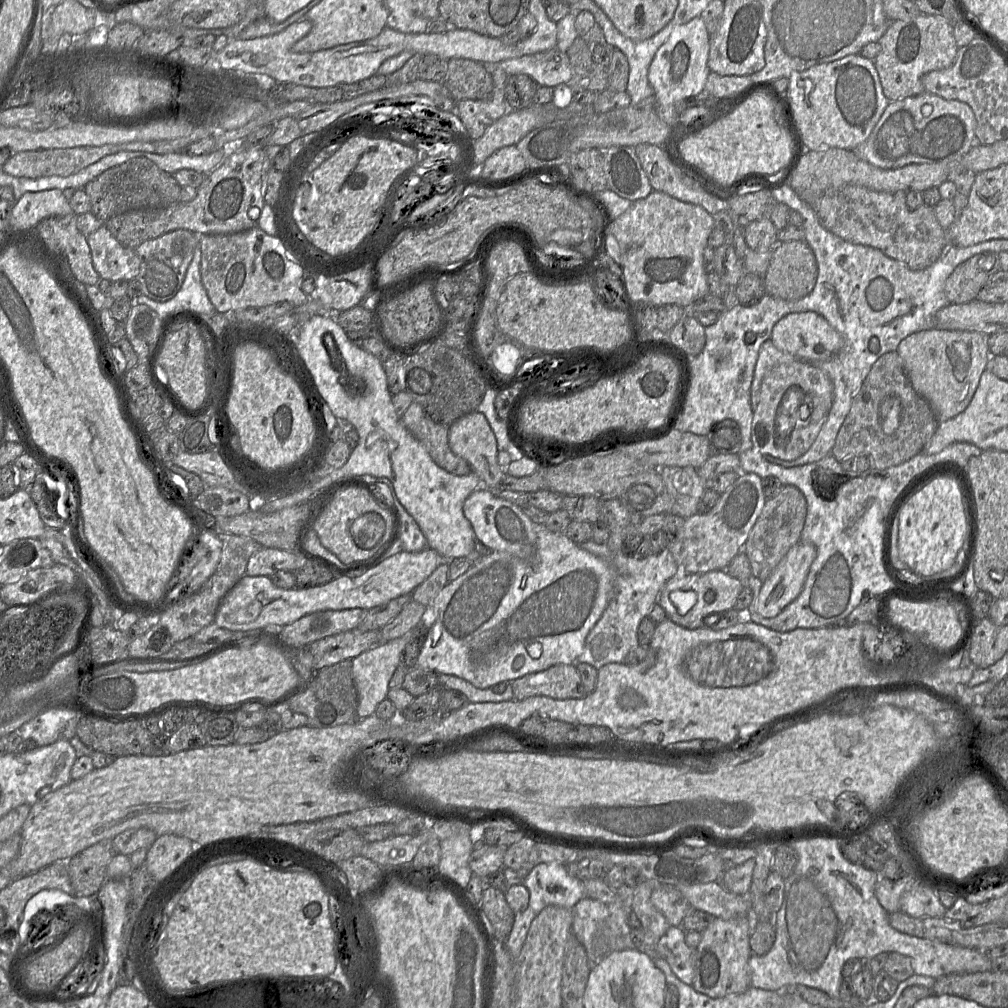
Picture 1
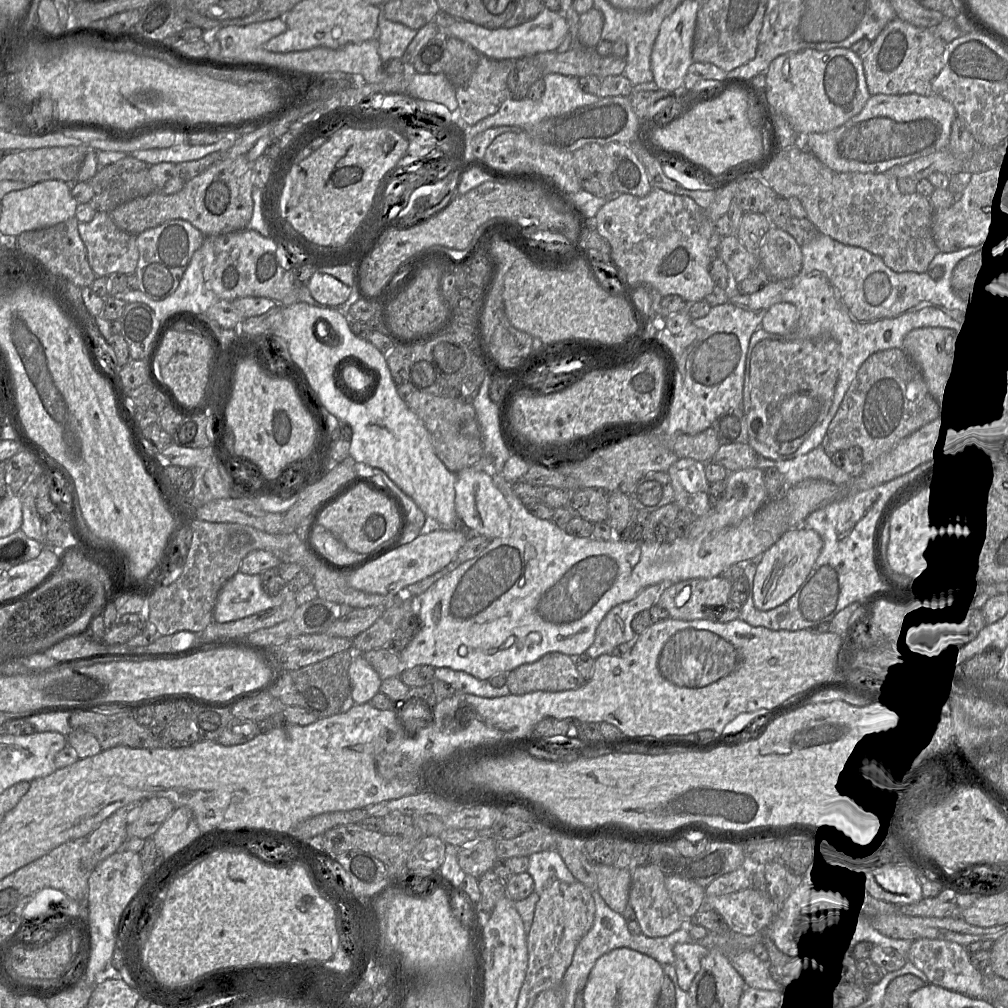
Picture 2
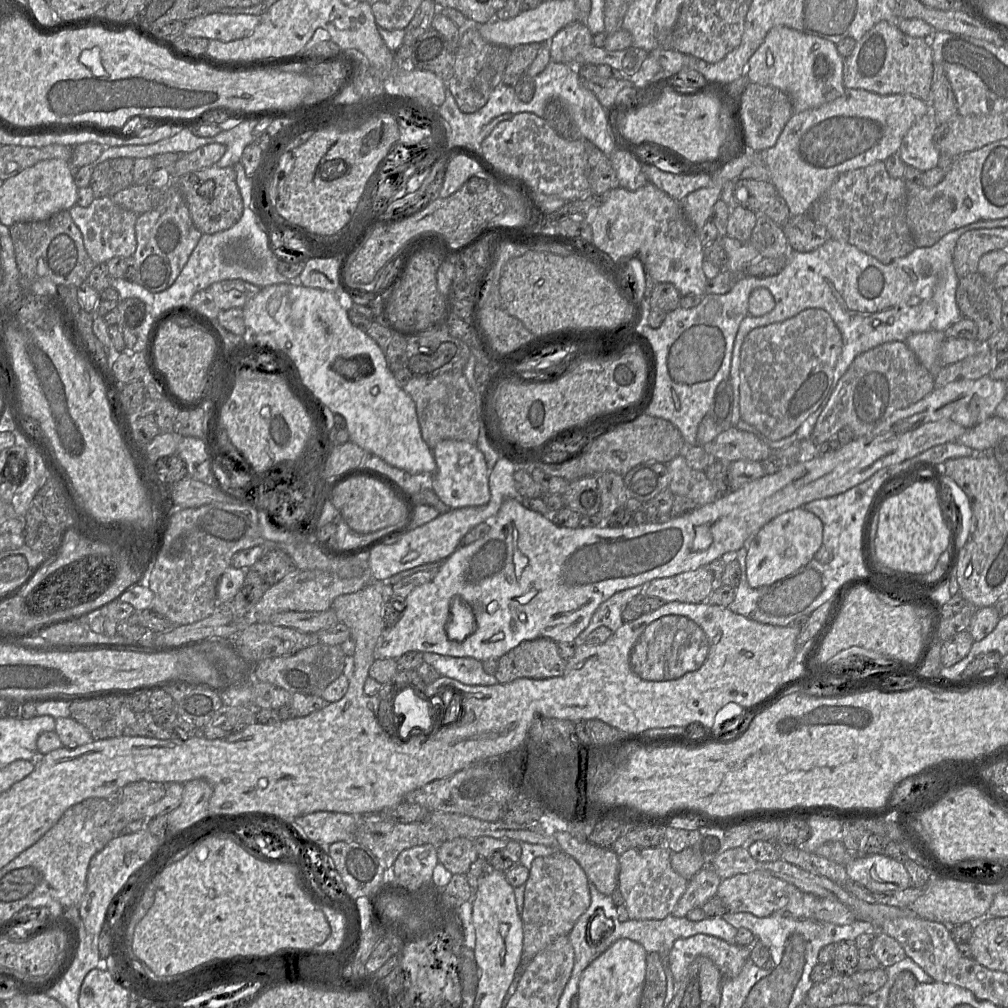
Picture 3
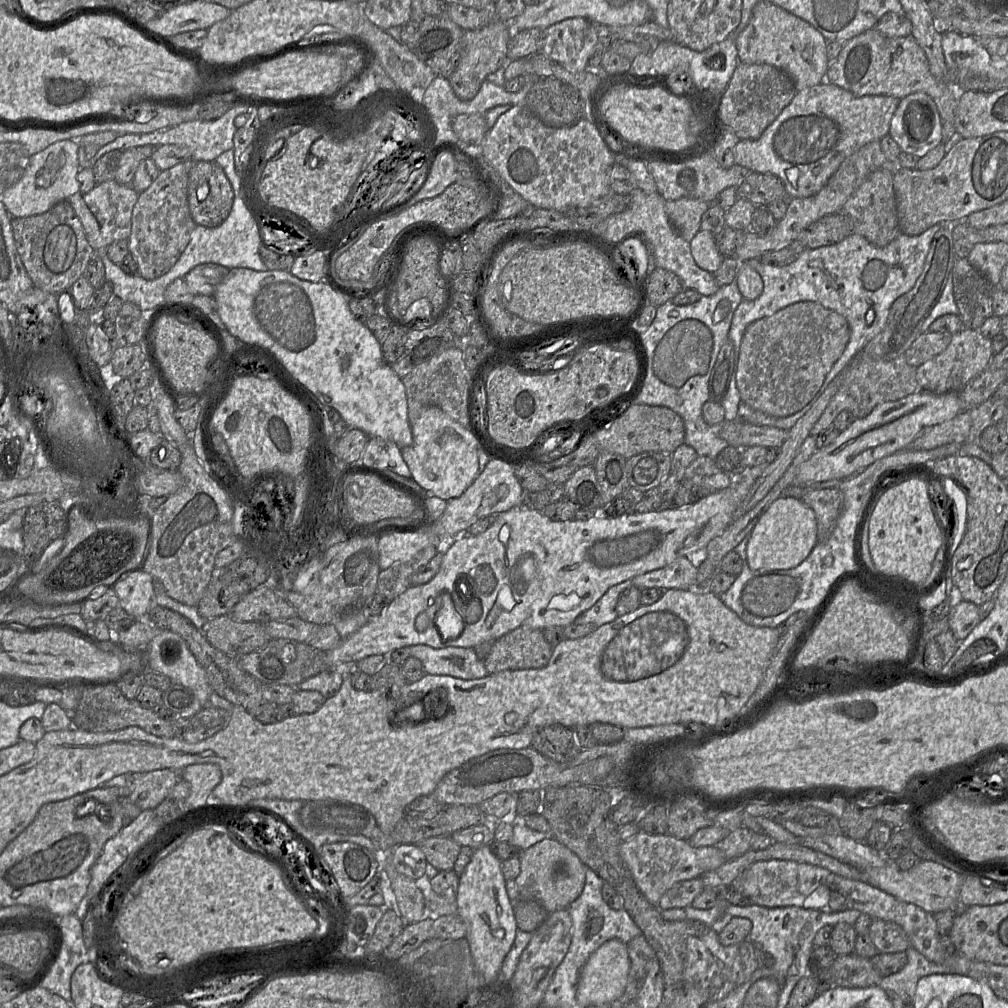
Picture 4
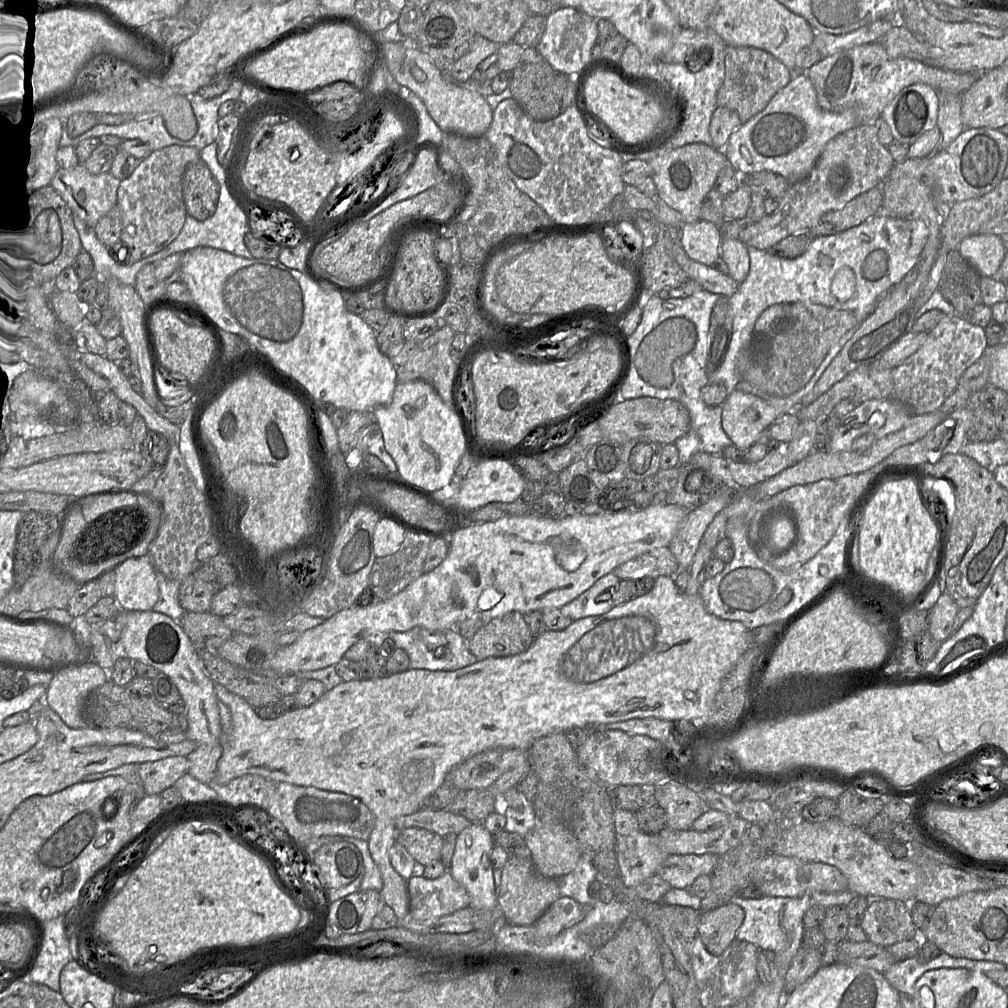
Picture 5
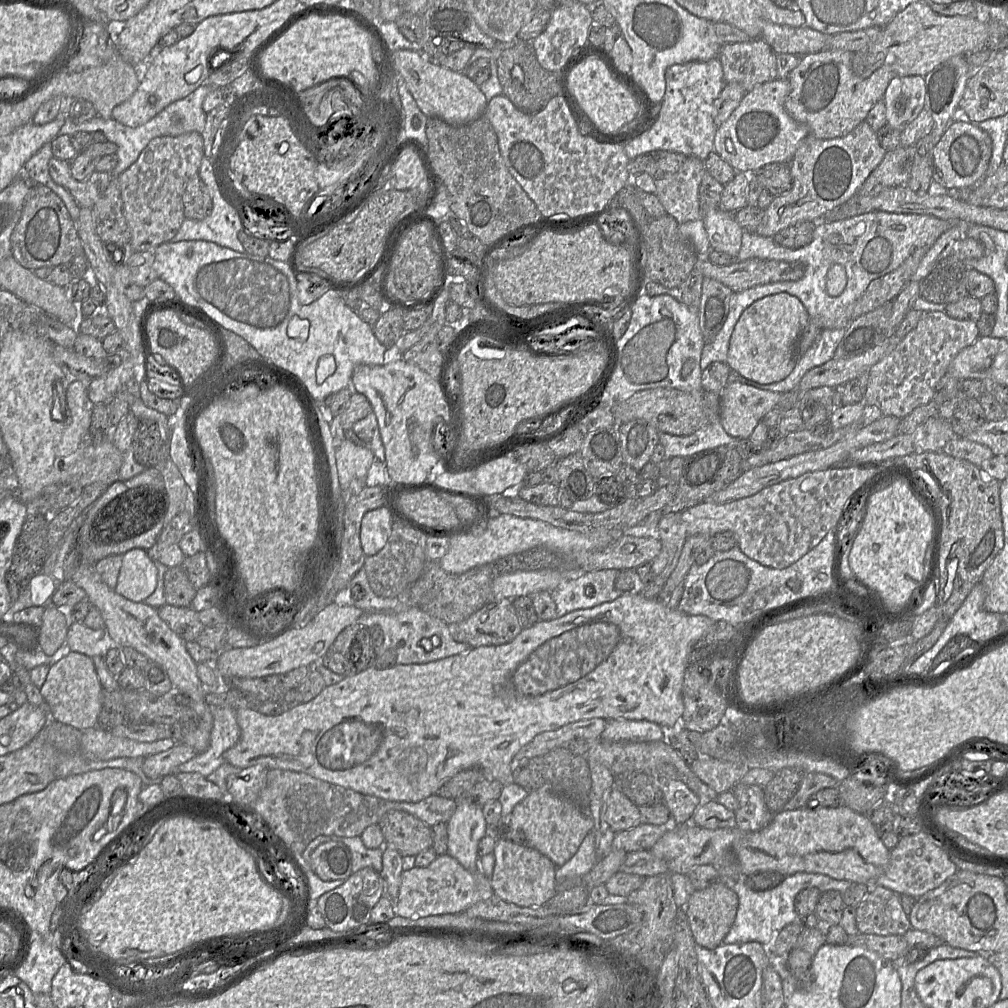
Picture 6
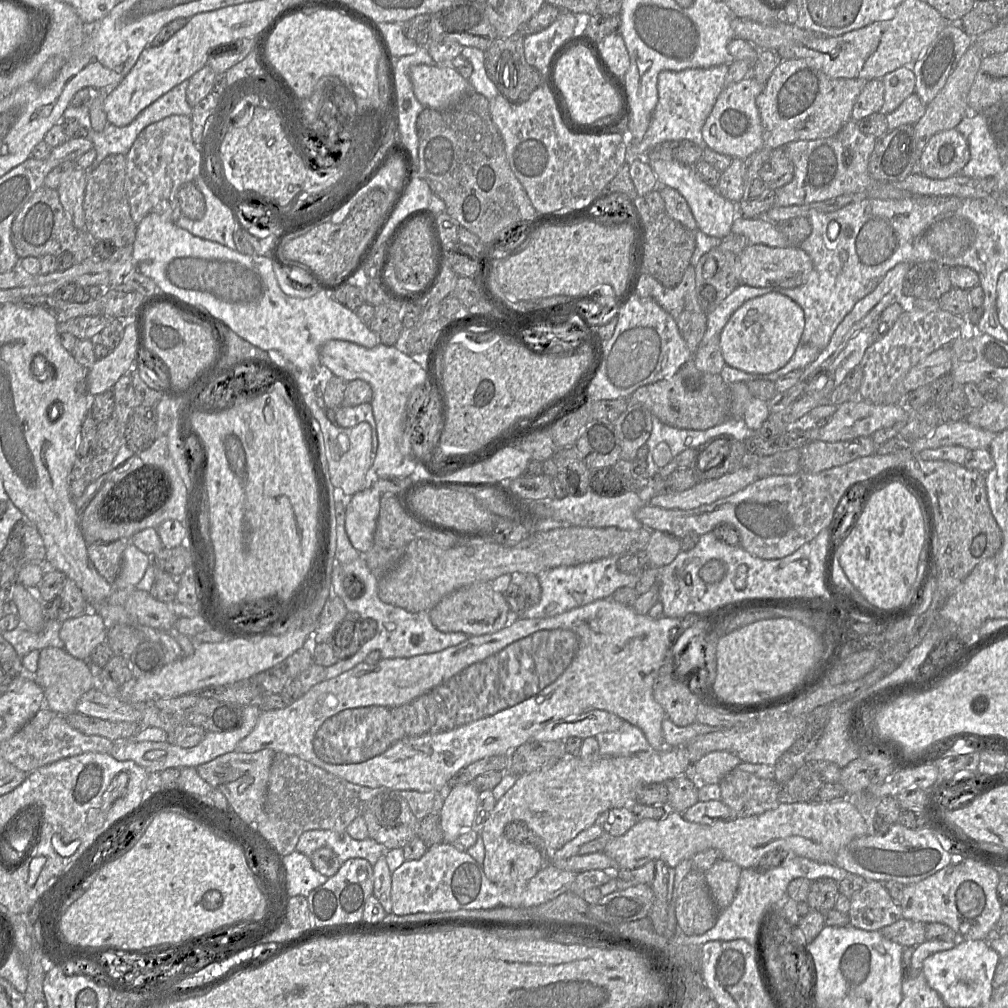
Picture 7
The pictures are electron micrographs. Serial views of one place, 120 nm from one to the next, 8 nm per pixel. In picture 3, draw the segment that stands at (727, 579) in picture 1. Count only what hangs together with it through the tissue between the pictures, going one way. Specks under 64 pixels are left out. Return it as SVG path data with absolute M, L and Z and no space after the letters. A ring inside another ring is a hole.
M707 568L683 572L667 578L656 578L643 585L642 595L657 597L664 603L701 603L707 601L712 592L722 585Z

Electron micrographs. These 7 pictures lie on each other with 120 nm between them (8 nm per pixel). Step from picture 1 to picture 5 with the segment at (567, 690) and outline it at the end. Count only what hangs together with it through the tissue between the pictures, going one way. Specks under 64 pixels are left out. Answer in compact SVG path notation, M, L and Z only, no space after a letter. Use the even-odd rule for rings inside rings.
M509 612L483 625L470 640L468 649L477 660L512 656L526 651L534 642L524 615Z

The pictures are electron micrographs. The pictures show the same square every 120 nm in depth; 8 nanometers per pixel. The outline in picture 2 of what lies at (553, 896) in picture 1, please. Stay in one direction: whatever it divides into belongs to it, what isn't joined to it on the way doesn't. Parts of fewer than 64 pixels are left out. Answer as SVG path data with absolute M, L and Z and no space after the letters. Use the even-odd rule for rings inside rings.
M542 851L528 857L527 873L533 879L533 891L540 895L551 879L558 879L566 883L575 880L566 867L563 859L556 851Z

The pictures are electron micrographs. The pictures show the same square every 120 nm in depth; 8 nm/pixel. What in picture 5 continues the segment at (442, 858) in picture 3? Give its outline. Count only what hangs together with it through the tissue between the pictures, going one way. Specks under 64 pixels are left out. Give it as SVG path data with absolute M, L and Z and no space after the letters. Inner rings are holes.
M406 828L397 833L400 843L416 862L426 866L435 860L440 860L443 847L443 837L422 828Z

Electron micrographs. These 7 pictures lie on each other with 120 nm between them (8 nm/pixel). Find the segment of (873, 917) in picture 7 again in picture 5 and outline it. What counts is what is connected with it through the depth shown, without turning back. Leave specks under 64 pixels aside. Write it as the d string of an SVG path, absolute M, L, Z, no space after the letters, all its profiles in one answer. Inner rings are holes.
M870 898L861 926L869 941L883 947L919 938L910 903L901 900Z

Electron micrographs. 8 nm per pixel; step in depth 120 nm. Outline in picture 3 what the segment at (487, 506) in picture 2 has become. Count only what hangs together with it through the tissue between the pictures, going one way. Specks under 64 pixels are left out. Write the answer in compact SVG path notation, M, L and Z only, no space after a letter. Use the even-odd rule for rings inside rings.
M443 440L433 449L436 471L431 488L450 509L482 506L490 500L489 475L484 454L476 443L462 440Z

